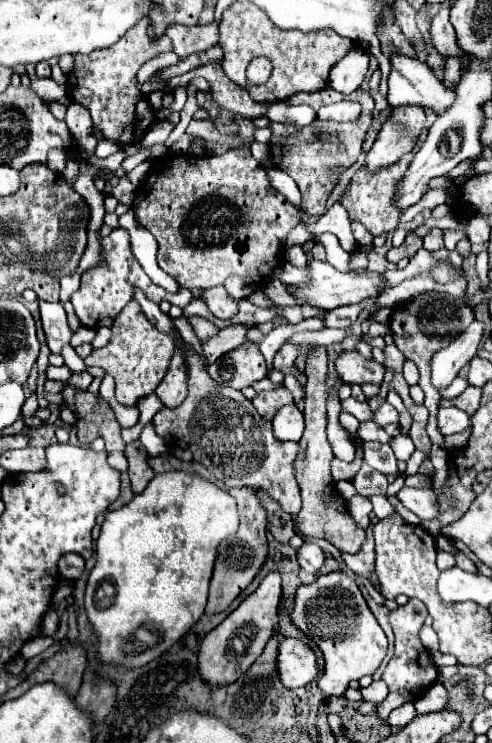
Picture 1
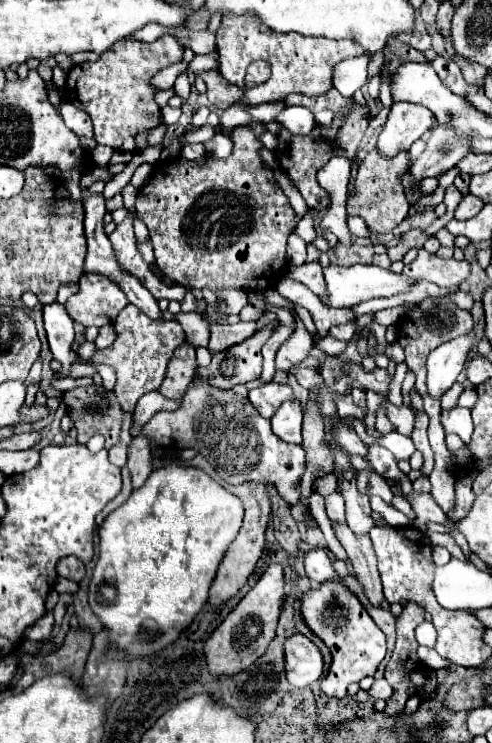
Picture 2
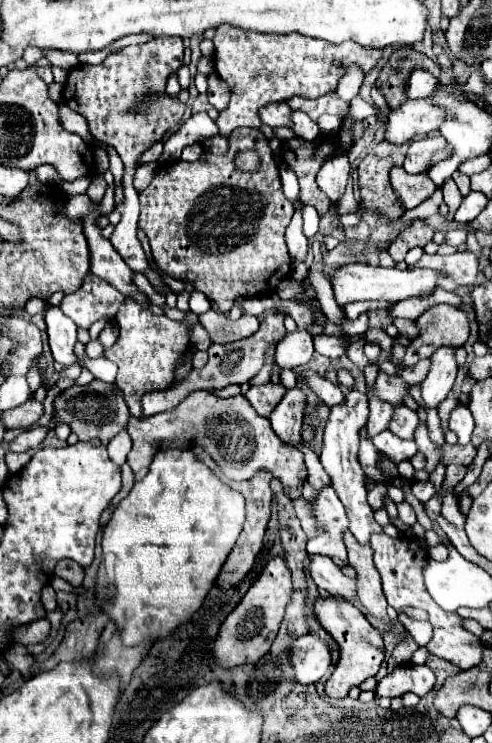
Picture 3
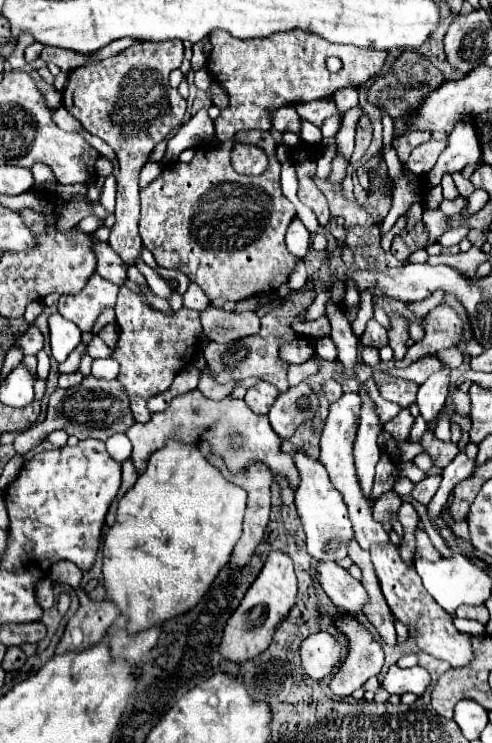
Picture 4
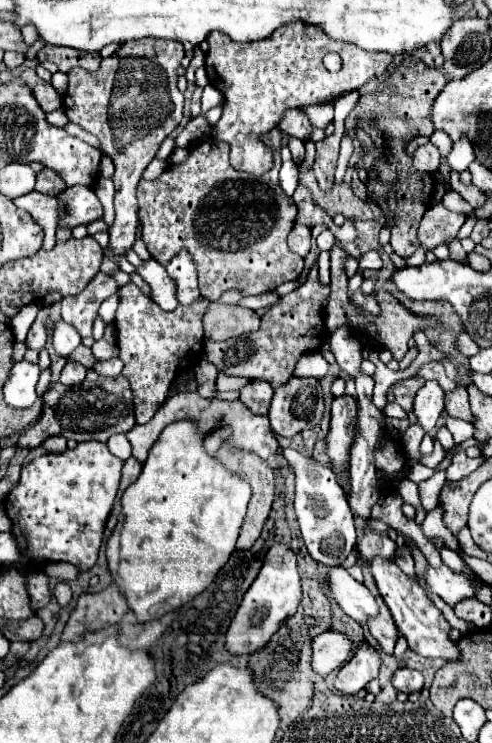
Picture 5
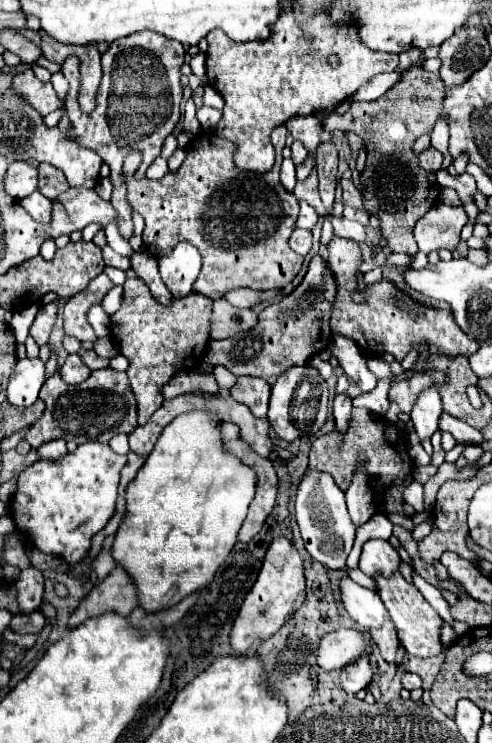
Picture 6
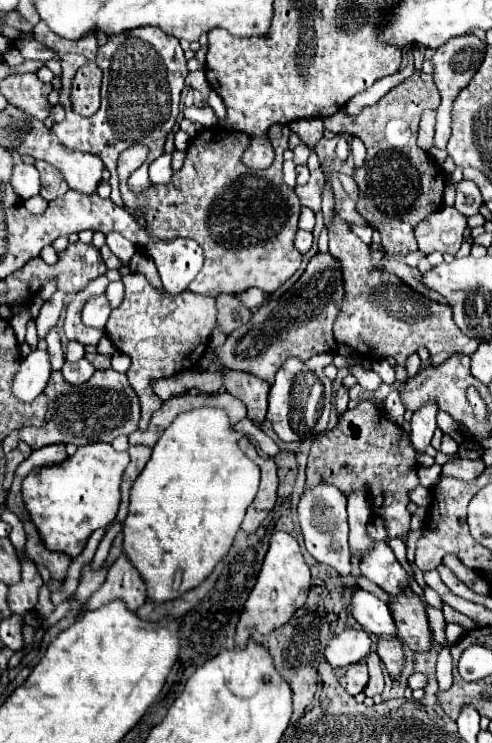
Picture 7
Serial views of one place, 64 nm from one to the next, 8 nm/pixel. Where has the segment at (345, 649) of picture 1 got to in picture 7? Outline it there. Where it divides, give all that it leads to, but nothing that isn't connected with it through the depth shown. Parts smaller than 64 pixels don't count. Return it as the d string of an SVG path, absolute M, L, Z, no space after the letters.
M358 662L358 664L348 666L348 670L344 674L344 682L346 682L344 688L346 688L348 694L352 694L352 696L360 694L368 684L368 668L366 668L366 664Z

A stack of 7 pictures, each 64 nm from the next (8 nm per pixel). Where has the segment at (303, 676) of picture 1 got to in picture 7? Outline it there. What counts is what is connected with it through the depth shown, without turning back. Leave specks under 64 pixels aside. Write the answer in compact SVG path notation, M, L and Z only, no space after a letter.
M346 628L346 632L340 632L326 644L324 660L332 668L344 668L366 658L370 652L370 646L372 646L372 640L364 630Z

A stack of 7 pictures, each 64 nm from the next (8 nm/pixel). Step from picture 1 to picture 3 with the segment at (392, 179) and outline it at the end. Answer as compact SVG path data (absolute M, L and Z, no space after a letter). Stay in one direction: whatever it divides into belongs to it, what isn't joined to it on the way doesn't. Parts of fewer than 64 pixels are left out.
M416 136L416 138L412 138L410 142L406 142L406 144L402 144L402 146L394 146L394 144L388 144L388 142L380 142L378 146L374 146L374 148L362 158L362 162L358 164L358 186L360 186L360 204L358 204L358 208L364 208L364 210L368 210L368 212L378 212L378 214L382 214L384 218L388 218L390 222L398 220L398 218L406 212L406 208L402 206L398 194L394 192L394 188L392 188L392 184L390 184L390 170L392 170L394 166L402 166L402 162L404 162L404 158L406 158L408 146L410 146L414 140L422 140L422 138L424 138L424 136Z

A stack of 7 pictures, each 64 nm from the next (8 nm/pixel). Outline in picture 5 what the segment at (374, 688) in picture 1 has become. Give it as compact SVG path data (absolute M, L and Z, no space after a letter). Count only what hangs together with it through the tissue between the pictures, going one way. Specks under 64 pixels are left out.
M398 668L392 674L392 686L398 692L420 692L424 688L424 676L420 670L410 670L410 668Z

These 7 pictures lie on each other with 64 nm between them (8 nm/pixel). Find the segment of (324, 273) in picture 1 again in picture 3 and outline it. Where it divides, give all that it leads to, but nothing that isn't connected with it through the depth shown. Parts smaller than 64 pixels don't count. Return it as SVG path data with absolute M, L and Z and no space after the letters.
M348 264L332 274L332 290L336 296L336 304L344 308L350 302L356 300L390 300L400 302L412 296L418 296L420 292L432 290L436 286L436 278L440 274L434 270L398 270L398 268L380 268L370 264Z

